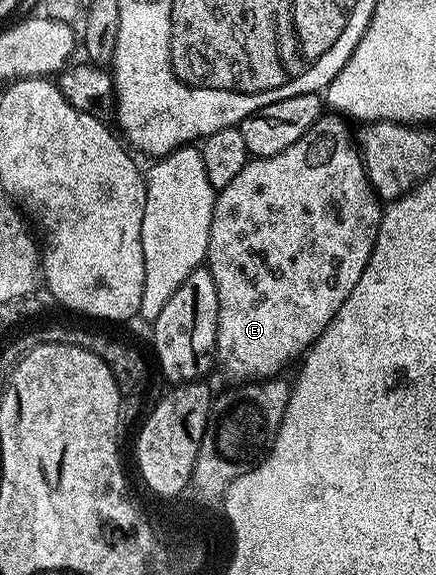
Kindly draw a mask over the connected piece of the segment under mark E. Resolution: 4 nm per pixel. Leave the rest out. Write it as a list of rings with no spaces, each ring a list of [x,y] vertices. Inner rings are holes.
[[[323,113],[318,116],[310,128],[288,149],[275,155],[264,155],[251,158],[226,187],[217,192],[214,201],[214,212],[210,221],[210,240],[206,250],[205,262],[208,264],[218,298],[218,332],[214,342],[216,363],[222,366],[222,371],[230,379],[246,379],[245,381],[260,381],[278,377],[282,370],[299,357],[305,356],[310,350],[310,344],[322,336],[322,331],[336,317],[340,305],[356,289],[356,281],[360,281],[360,273],[364,273],[364,265],[368,265],[374,242],[378,236],[378,227],[382,223],[383,204],[380,202],[378,192],[370,183],[367,174],[366,161],[363,152],[354,144],[354,135],[350,127],[338,115]]]

